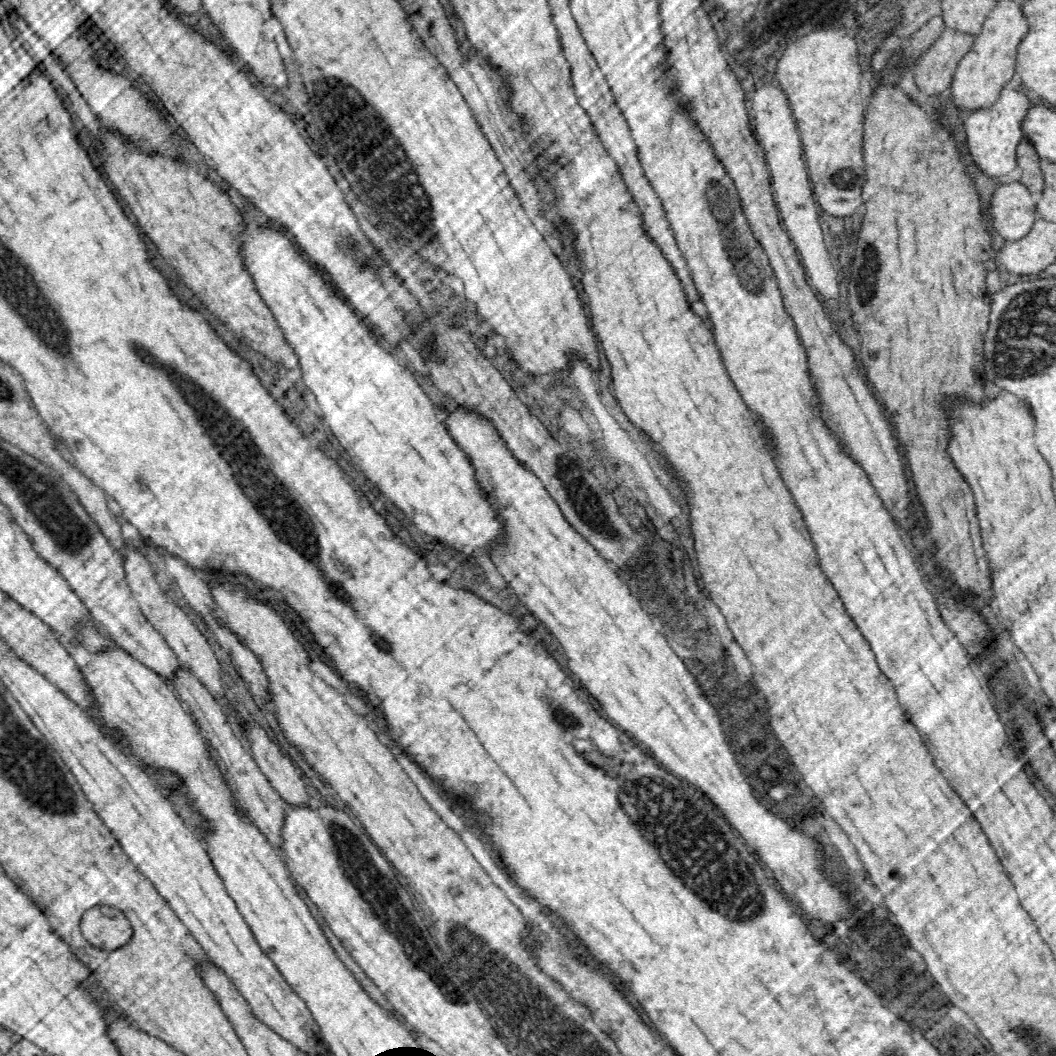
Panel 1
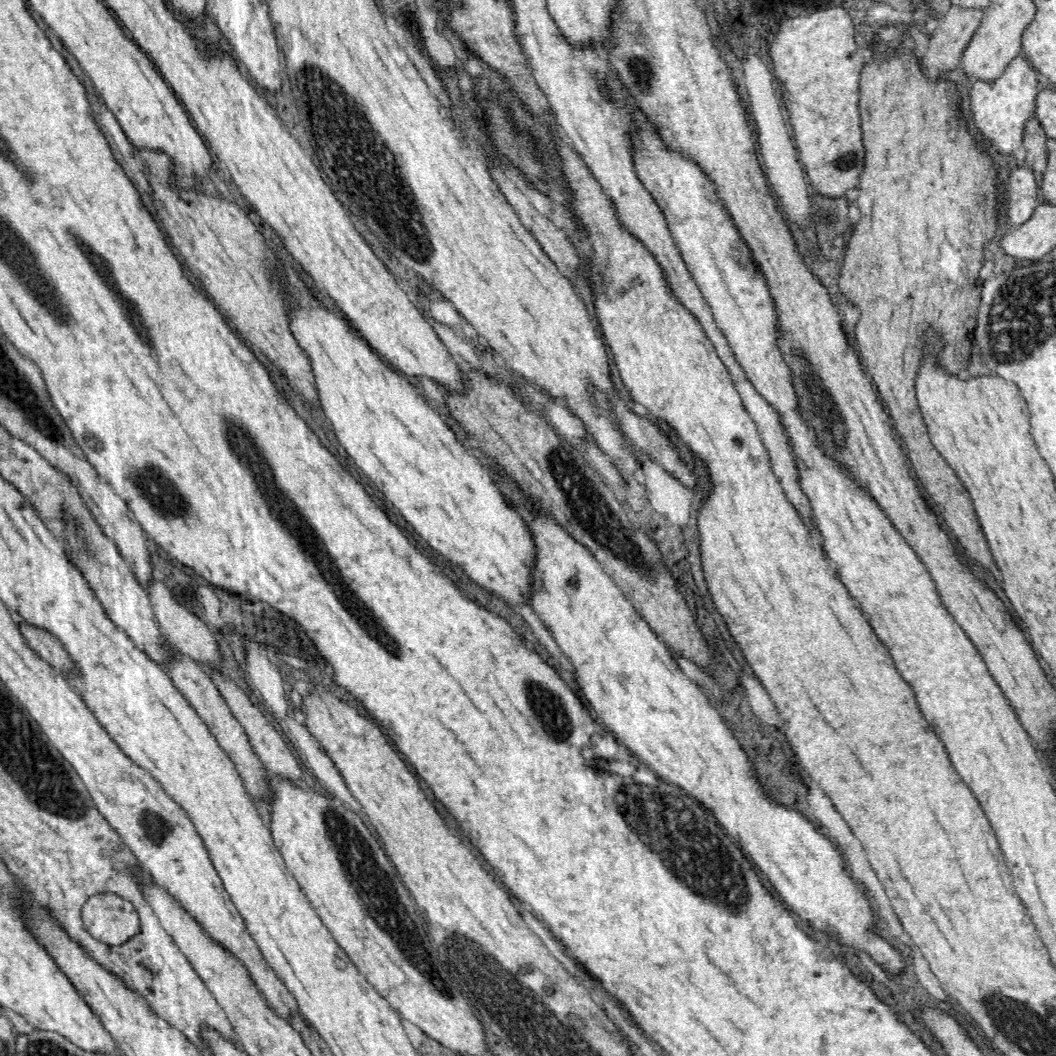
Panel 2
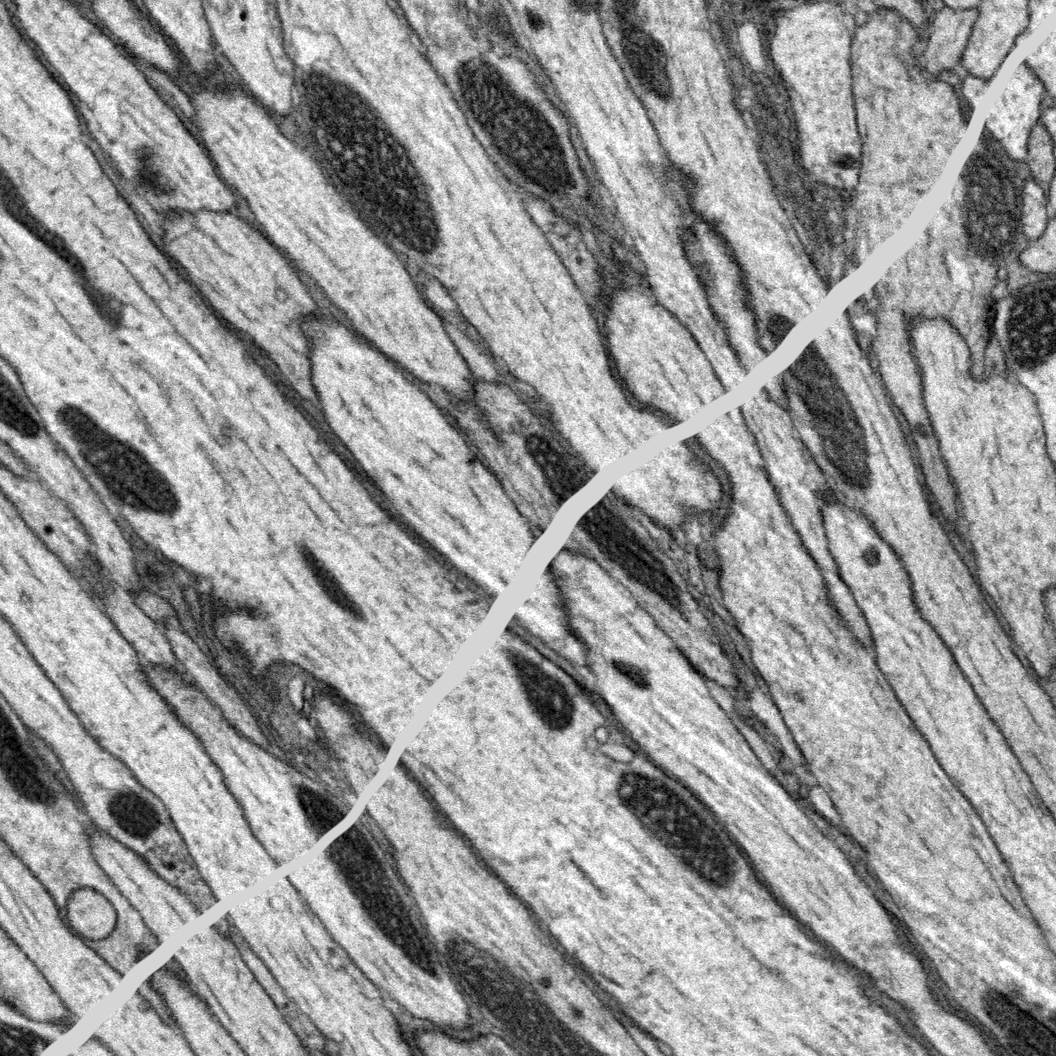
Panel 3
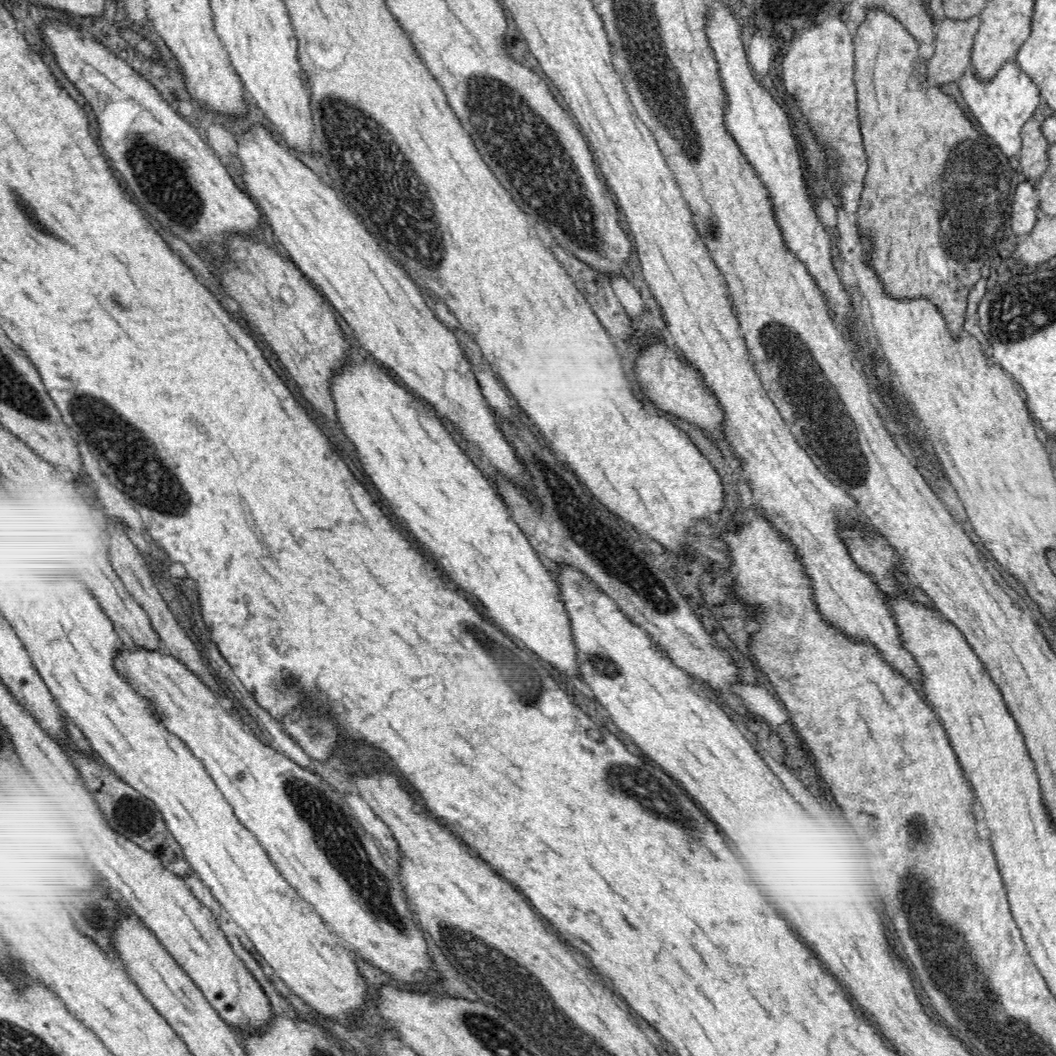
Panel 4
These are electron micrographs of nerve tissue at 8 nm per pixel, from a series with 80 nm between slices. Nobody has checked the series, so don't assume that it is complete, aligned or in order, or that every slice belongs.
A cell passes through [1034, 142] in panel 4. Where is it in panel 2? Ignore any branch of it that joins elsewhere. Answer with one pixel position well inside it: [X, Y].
[1035, 139]

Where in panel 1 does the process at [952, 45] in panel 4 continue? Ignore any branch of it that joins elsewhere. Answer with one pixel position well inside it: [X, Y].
[935, 73]

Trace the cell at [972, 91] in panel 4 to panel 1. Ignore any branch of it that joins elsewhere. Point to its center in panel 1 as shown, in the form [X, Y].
[994, 132]

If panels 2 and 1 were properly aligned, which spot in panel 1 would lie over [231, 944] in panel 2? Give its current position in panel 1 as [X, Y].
[227, 948]

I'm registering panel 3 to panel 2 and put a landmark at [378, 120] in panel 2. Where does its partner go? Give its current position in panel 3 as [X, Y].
[391, 117]

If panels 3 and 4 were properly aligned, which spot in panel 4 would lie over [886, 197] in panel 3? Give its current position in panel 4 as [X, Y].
[887, 214]

